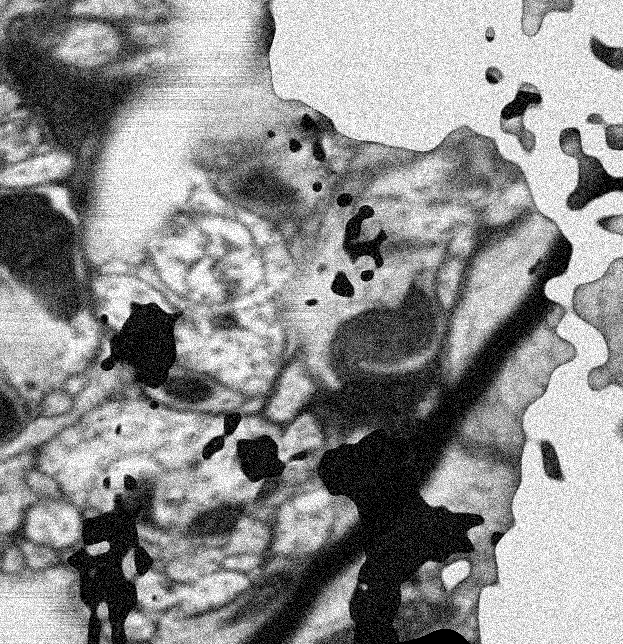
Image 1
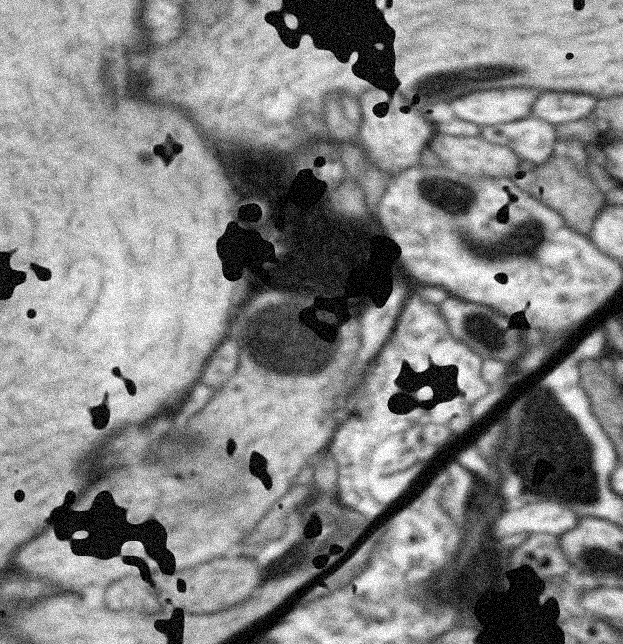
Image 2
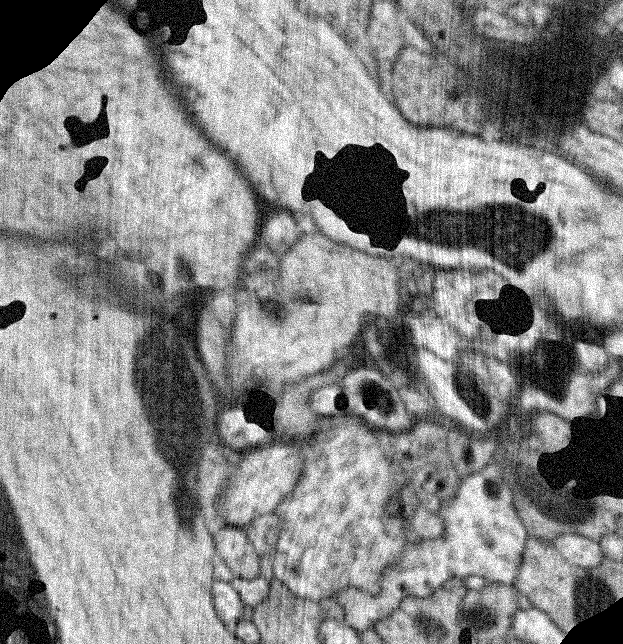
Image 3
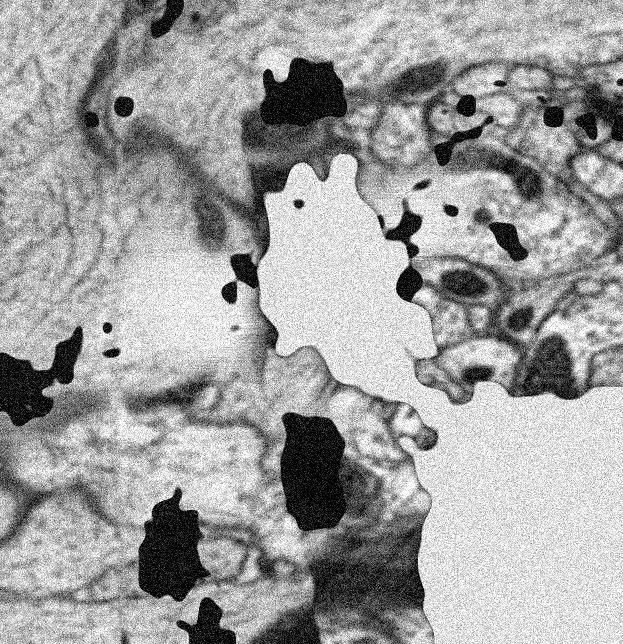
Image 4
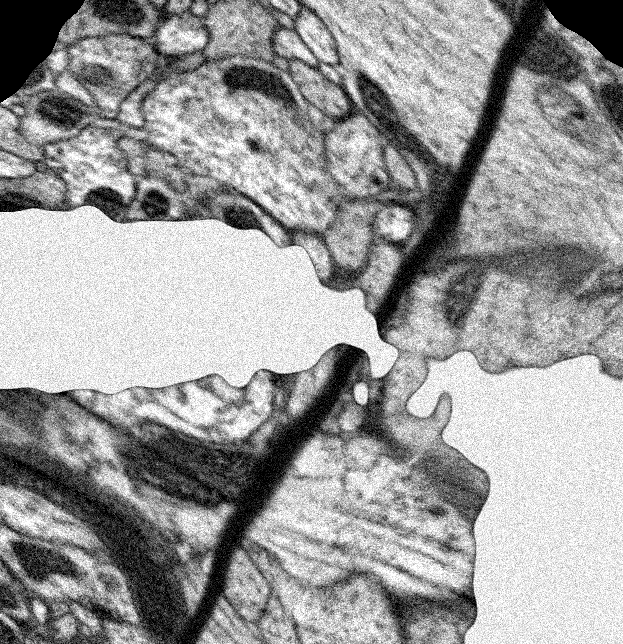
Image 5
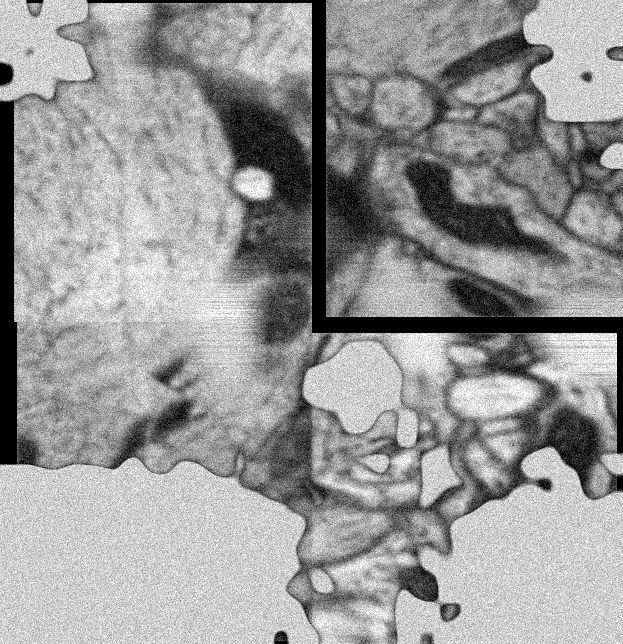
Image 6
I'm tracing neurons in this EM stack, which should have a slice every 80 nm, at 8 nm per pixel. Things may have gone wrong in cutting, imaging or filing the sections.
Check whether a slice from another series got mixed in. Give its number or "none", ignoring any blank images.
none

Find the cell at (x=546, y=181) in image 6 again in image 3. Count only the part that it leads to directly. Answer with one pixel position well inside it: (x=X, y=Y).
(x=289, y=630)

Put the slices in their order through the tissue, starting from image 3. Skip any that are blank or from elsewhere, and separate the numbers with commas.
3, 5, 4, 1, 2, 6

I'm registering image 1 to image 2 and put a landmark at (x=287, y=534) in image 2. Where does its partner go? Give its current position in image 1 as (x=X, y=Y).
(x=312, y=176)

